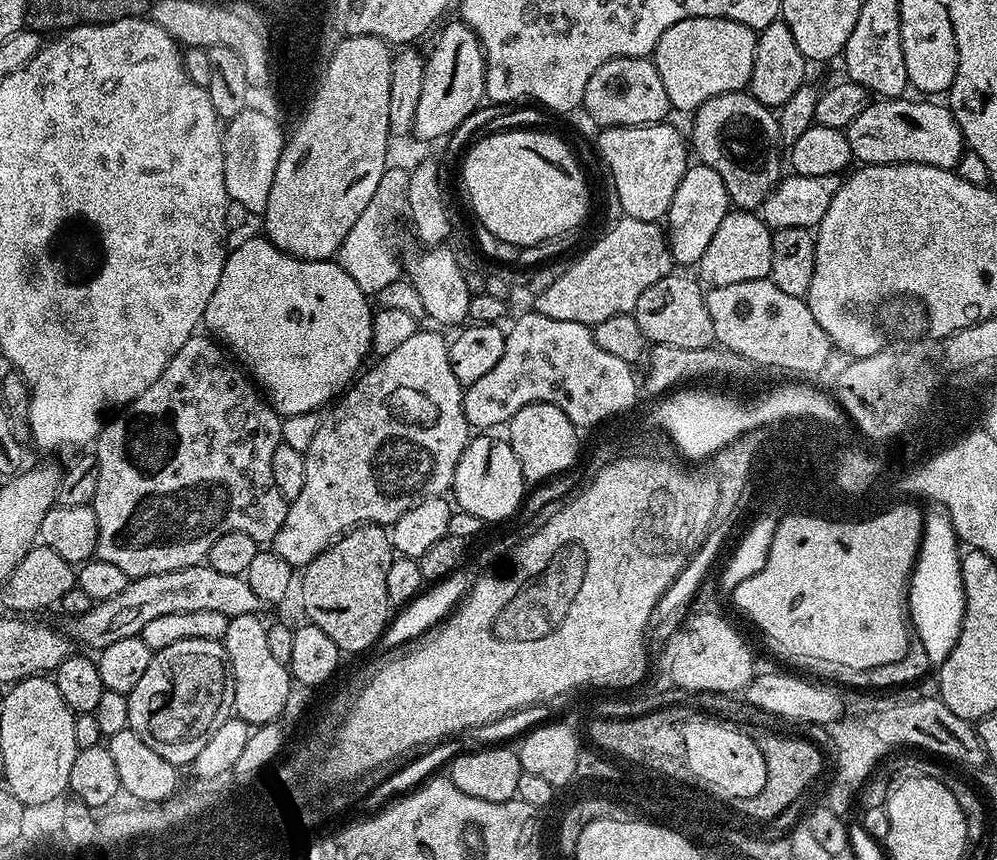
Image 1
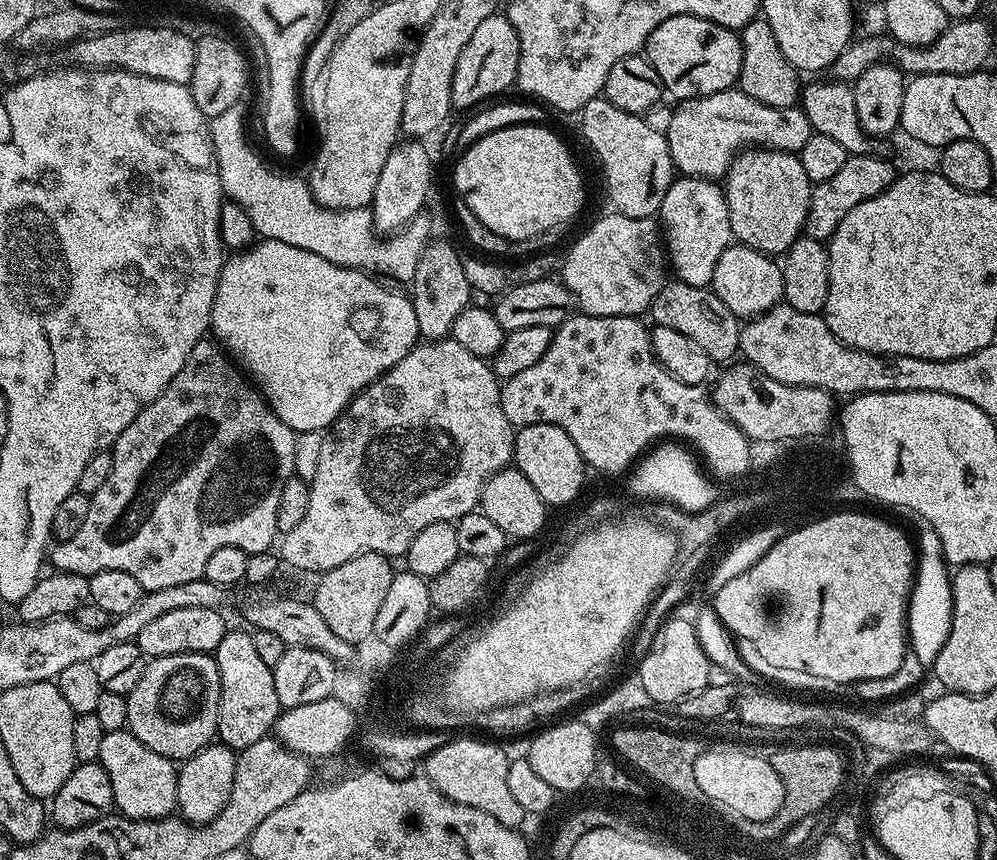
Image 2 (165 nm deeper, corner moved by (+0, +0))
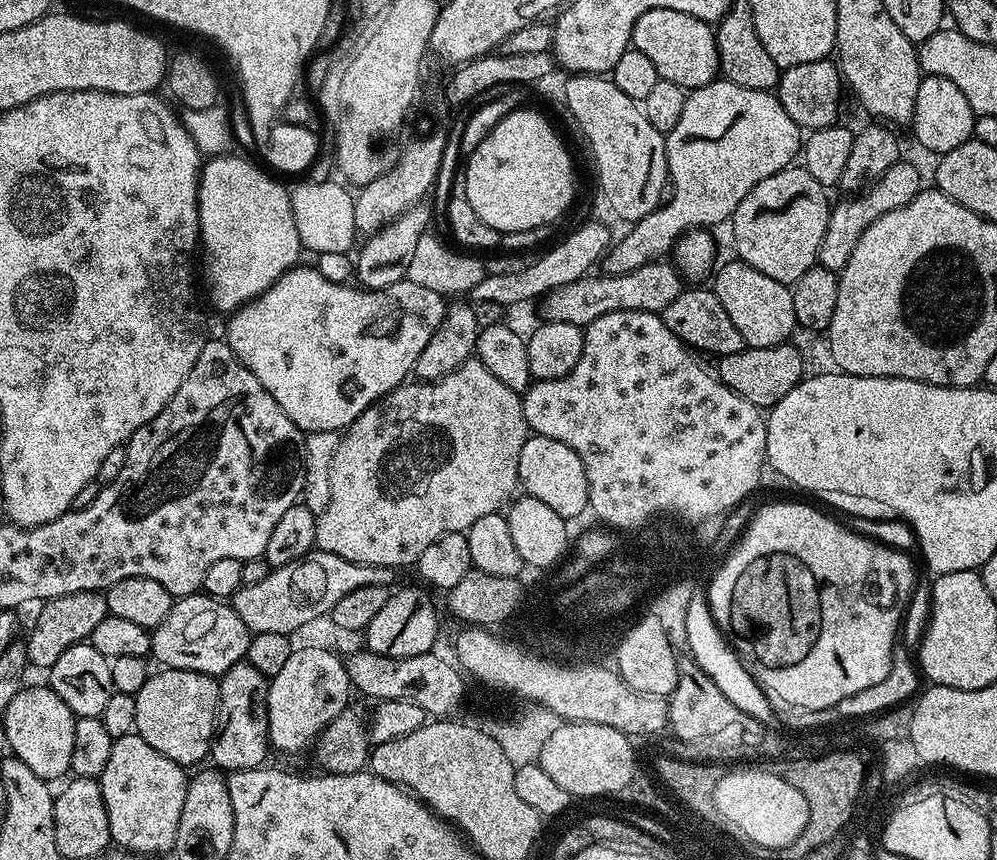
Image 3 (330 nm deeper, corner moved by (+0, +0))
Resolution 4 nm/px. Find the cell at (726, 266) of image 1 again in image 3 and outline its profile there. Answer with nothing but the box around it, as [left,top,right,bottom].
[714,258,798,348]

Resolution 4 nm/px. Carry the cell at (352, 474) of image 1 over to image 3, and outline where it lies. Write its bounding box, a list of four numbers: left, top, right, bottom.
[315,358,530,570]

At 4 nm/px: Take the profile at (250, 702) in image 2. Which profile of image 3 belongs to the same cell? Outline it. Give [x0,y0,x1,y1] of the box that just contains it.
[210,662,270,774]

